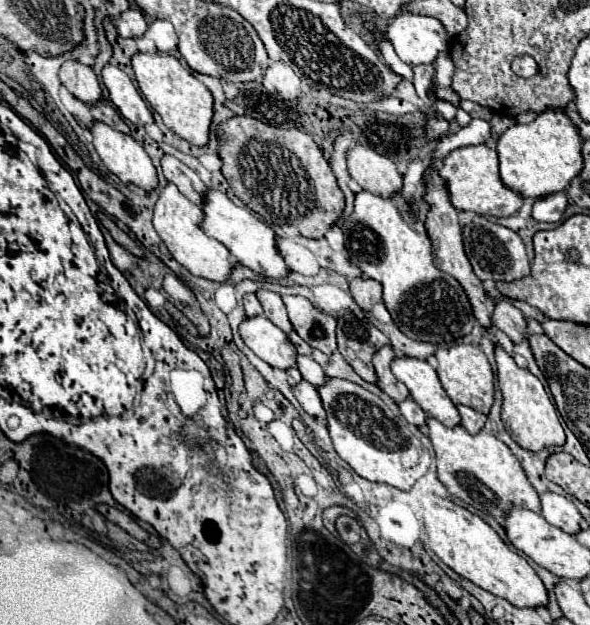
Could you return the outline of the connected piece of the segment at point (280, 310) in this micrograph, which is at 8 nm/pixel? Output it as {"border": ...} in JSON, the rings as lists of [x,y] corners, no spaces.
{"border":[[[258,289],[256,291],[256,297],[258,301],[262,303],[264,307],[264,315],[274,323],[278,325],[284,333],[290,333],[292,331],[292,323],[288,321],[288,313],[286,313],[286,307],[282,303],[282,297],[278,293],[272,293],[272,291],[264,291],[264,289]]]}

